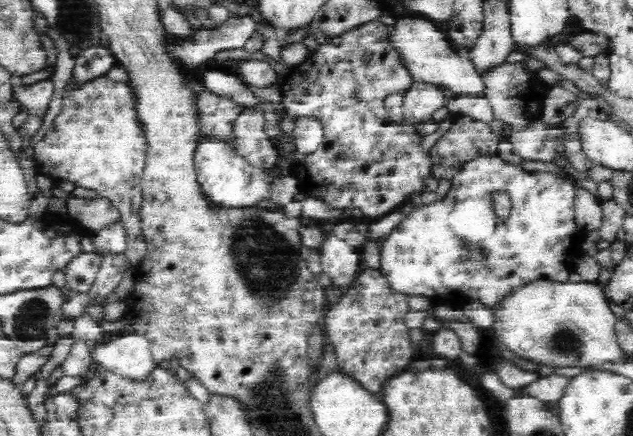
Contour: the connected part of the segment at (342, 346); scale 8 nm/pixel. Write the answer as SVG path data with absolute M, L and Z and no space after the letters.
M362 267L341 299L327 306L322 320L326 338L333 345L338 371L348 375L366 391L380 396L382 387L398 372L408 369L416 359L410 330L402 322L407 310L407 296L395 293L379 270Z

